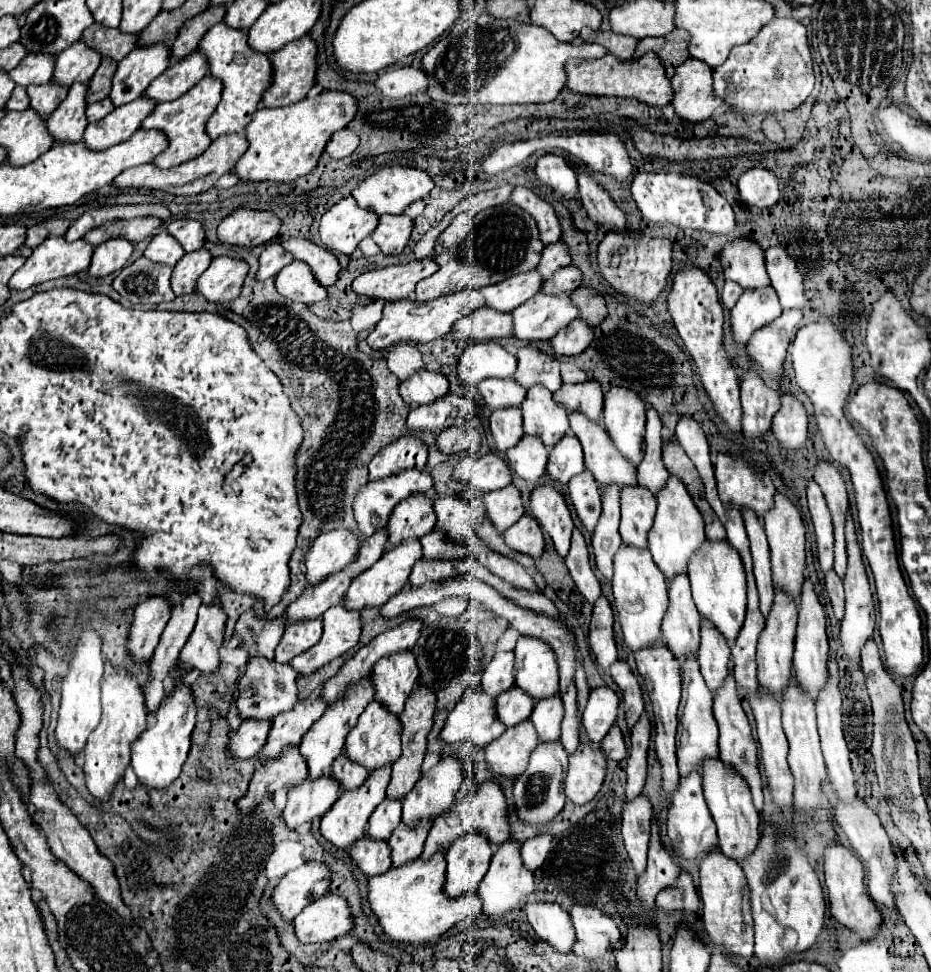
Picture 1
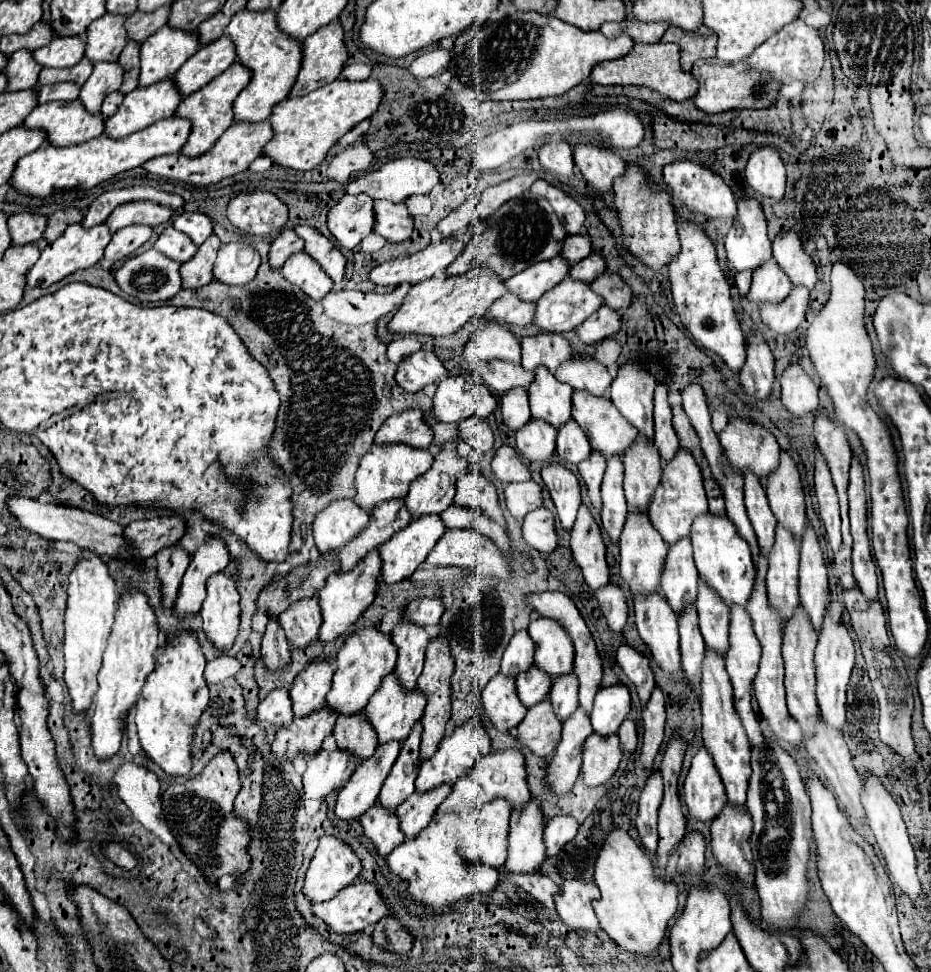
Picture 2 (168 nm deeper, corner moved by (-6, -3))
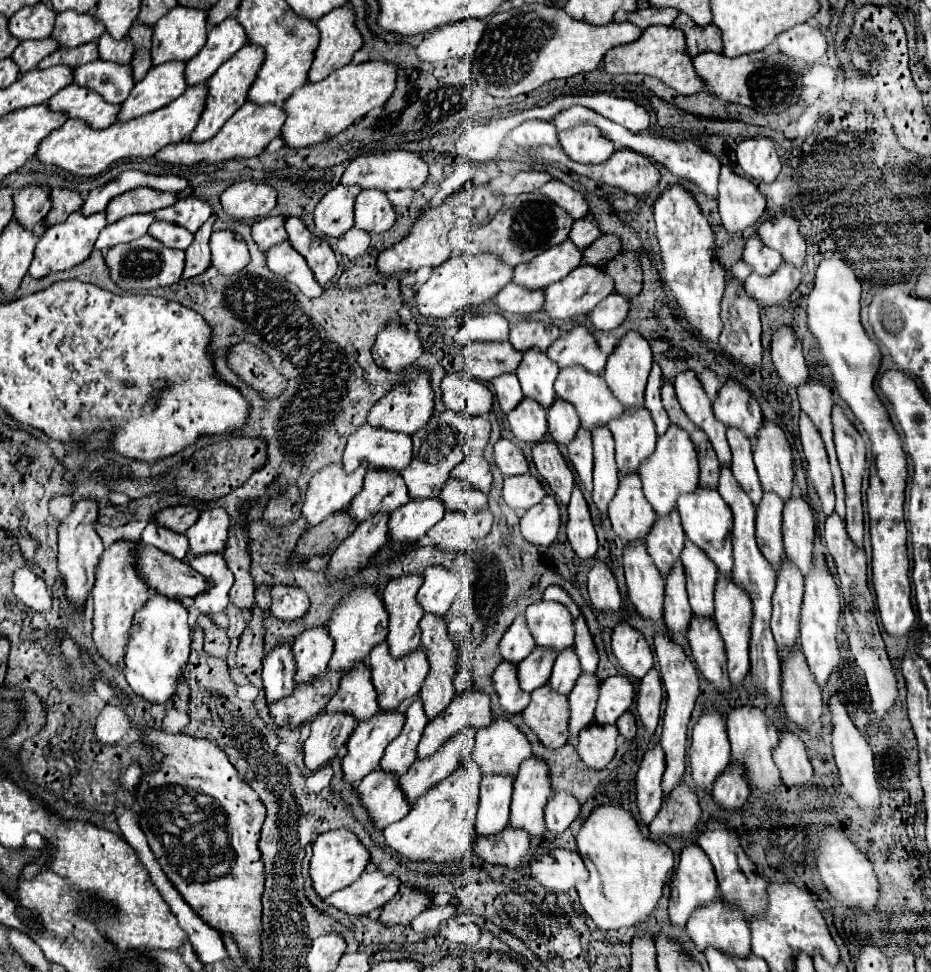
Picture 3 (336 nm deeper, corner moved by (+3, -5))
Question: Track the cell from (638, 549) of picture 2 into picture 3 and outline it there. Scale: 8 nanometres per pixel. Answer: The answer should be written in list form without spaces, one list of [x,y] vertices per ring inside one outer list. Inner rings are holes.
[[[622,476],[618,492],[608,508],[612,528],[624,542],[644,542],[656,516],[642,496],[642,482],[638,476]]]

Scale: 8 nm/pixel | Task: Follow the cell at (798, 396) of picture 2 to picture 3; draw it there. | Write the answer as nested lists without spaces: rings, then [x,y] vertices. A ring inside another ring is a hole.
[[[782,326],[772,338],[772,362],[778,378],[788,386],[798,390],[808,380],[808,368],[802,356],[802,346],[794,332]]]

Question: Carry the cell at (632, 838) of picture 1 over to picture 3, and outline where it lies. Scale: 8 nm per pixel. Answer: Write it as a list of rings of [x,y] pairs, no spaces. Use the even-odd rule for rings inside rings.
[[[654,746],[646,752],[644,760],[640,762],[640,770],[636,774],[636,804],[638,814],[644,826],[648,826],[662,806],[662,772],[666,762],[662,760],[662,748]]]

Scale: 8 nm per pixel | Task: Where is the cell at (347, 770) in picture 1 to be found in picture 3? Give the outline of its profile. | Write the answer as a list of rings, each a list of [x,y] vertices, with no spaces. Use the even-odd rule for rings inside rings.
[[[362,664],[362,668],[354,672],[354,676],[346,676],[346,680],[340,680],[340,688],[334,694],[334,700],[330,700],[330,704],[326,706],[326,712],[328,714],[350,714],[358,724],[370,720],[378,712],[378,702],[374,696],[374,686],[370,684],[370,670],[366,664]]]

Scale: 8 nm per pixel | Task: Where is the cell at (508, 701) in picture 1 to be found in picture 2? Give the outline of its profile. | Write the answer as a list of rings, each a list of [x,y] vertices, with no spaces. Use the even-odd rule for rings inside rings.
[[[535,664],[531,666],[531,670],[519,674],[517,678],[517,694],[527,708],[547,698],[549,690],[551,690],[551,678],[547,678],[543,670],[535,670]]]

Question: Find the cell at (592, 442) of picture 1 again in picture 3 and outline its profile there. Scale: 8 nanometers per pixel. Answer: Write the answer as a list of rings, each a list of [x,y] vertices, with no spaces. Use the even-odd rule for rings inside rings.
[[[582,368],[560,370],[554,390],[560,400],[574,406],[580,426],[588,432],[606,426],[624,412],[622,404],[618,404],[618,400],[614,400],[612,392],[606,388],[602,376],[590,376],[590,372],[582,372]]]

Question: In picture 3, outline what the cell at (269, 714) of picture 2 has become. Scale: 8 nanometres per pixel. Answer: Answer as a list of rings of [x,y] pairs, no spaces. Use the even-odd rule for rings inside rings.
[[[290,644],[276,646],[264,658],[262,682],[266,704],[276,704],[294,692],[294,660],[290,660]]]

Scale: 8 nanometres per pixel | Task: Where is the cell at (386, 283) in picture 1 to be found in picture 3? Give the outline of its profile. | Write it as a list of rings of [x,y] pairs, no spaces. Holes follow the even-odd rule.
[[[466,186],[462,192],[448,196],[446,202],[438,208],[430,208],[426,210],[426,214],[416,222],[416,226],[412,228],[410,236],[406,236],[402,242],[398,242],[396,246],[380,252],[378,256],[378,272],[382,274],[396,274],[396,272],[416,272],[424,266],[440,266],[450,258],[450,242],[448,242],[448,232],[456,226],[458,220],[462,220],[462,216],[484,216],[484,224],[494,218],[494,214],[498,212],[498,208],[502,208],[502,200],[498,200],[498,196],[494,196],[490,192],[488,186]]]

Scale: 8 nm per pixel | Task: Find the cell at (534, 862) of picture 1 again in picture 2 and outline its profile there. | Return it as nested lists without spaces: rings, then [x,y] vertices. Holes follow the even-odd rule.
[[[555,816],[547,822],[545,828],[545,844],[547,844],[547,856],[555,856],[573,836],[577,834],[577,820],[573,816]]]

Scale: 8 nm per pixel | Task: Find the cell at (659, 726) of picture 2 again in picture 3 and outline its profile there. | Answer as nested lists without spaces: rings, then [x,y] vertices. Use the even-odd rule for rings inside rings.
[[[650,670],[638,686],[638,698],[636,698],[636,708],[638,708],[638,716],[640,722],[644,726],[644,730],[652,736],[658,720],[660,720],[660,704],[662,704],[662,684],[660,684],[660,676],[656,670]]]

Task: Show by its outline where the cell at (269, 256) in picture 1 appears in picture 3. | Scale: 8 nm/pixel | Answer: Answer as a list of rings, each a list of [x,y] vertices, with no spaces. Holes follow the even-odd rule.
[[[268,216],[266,220],[258,220],[252,226],[252,238],[262,252],[268,252],[274,244],[286,242],[288,234],[284,230],[284,218],[282,216]]]

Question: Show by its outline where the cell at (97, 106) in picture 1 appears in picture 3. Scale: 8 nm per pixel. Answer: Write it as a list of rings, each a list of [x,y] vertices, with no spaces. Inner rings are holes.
[[[102,60],[74,68],[74,84],[90,88],[100,94],[108,104],[122,104],[134,86],[130,80],[130,66],[104,64]]]

